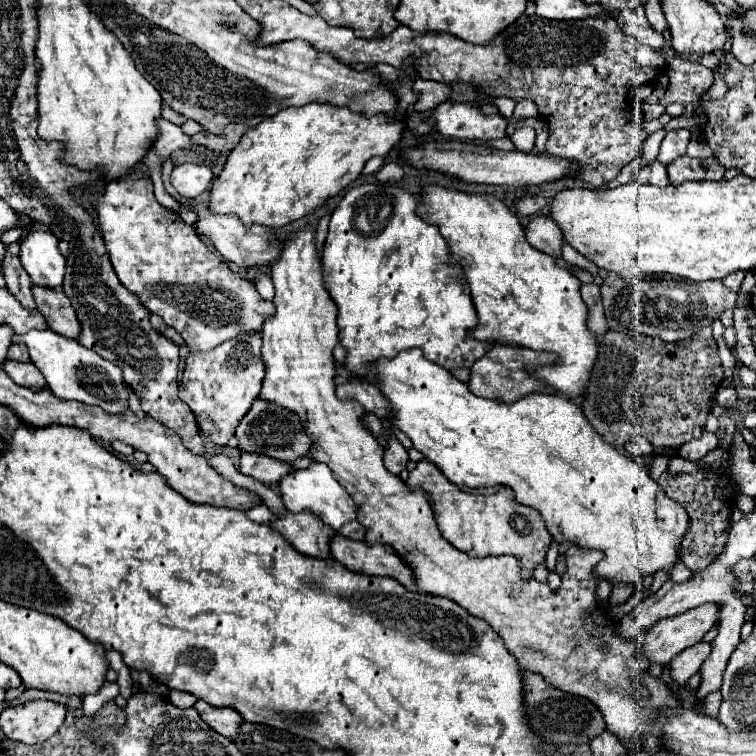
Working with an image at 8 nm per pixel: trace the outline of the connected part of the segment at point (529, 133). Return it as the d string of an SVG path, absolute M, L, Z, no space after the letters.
M521 127L511 136L511 142L519 152L531 152L535 148L535 130L531 127Z

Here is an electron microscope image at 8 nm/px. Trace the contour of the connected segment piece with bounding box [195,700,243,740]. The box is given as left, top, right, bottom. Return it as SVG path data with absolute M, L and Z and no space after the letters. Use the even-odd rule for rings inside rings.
M197 700L195 710L199 712L199 716L211 726L215 728L215 732L219 732L221 736L235 740L239 734L239 726L243 724L243 718L239 712L231 710L231 708L215 708L215 706L207 706L203 700Z

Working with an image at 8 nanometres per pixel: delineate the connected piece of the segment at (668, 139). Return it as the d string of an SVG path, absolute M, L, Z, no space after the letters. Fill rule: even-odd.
M669 130L667 136L665 136L663 142L661 142L657 160L659 160L661 164L669 164L671 160L683 156L685 150L687 150L689 138L691 138L691 132L689 132L689 130Z

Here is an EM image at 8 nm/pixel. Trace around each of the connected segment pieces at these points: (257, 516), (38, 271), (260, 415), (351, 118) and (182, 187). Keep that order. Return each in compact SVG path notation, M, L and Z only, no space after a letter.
M259 504L259 506L255 506L255 508L251 508L251 510L247 510L245 512L253 522L259 522L259 524L267 524L269 526L269 522L273 520L273 514L271 514L271 510L265 506L265 504Z
M29 230L29 234L19 240L21 264L27 270L31 282L35 286L43 286L43 288L59 288L61 286L63 276L65 276L65 258L61 256L57 244L59 244L59 240L51 232L43 232L43 230Z
M257 398L253 402L251 410L245 414L241 424L237 426L235 436L239 440L239 450L265 454L265 456L271 456L271 458L277 458L277 460L283 460L283 462L301 458L311 448L311 438L303 432L301 420L293 412L287 412L285 408L279 408L277 404L265 402L261 398Z
M331 104L285 108L241 136L211 186L207 206L213 214L237 216L245 228L253 224L281 228L337 196L357 180L369 158L387 156L401 140L401 132L403 124L391 124L385 114L365 118Z
M179 164L171 172L171 184L183 198L197 198L213 180L213 172L205 164Z

